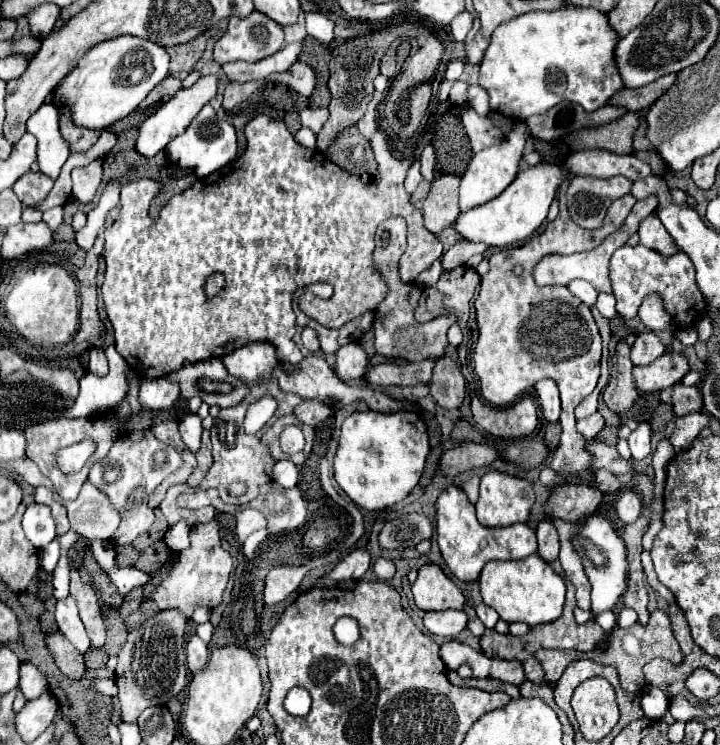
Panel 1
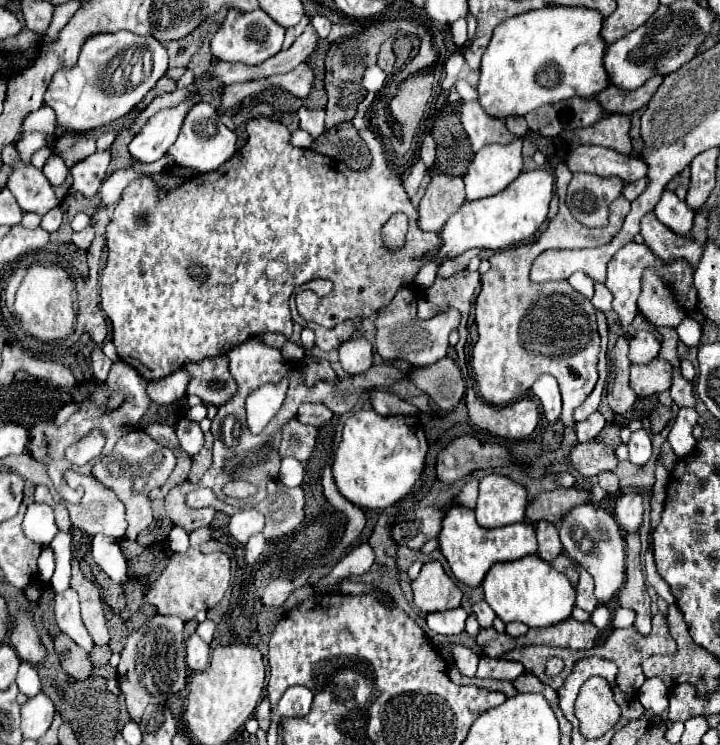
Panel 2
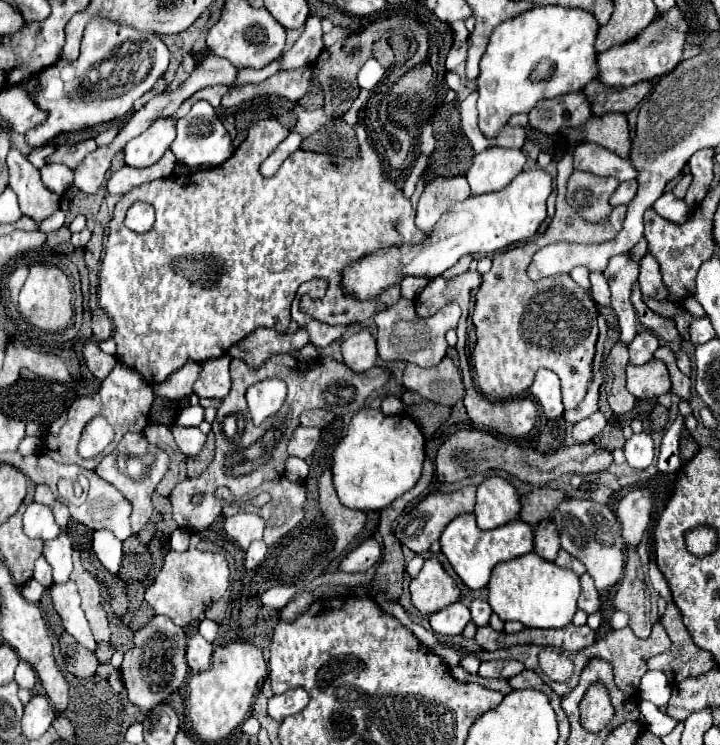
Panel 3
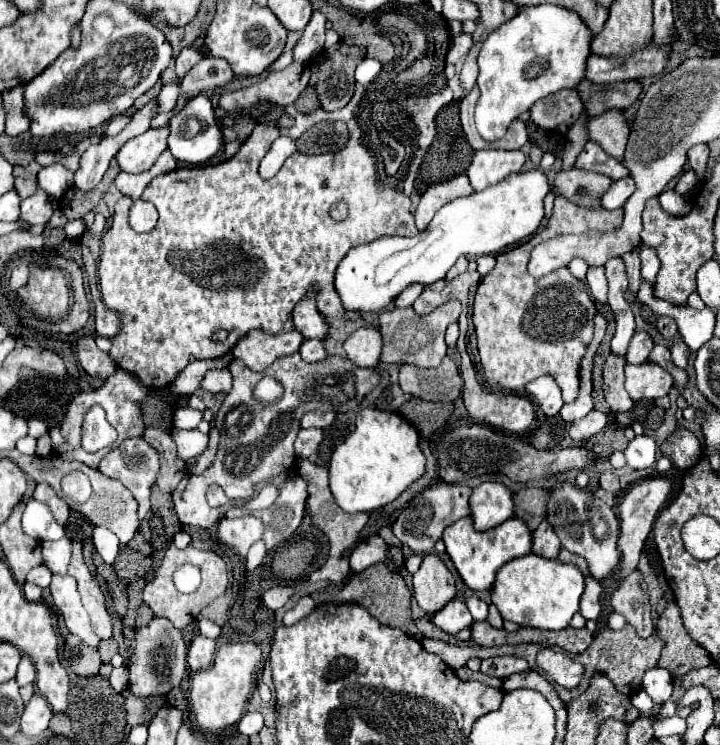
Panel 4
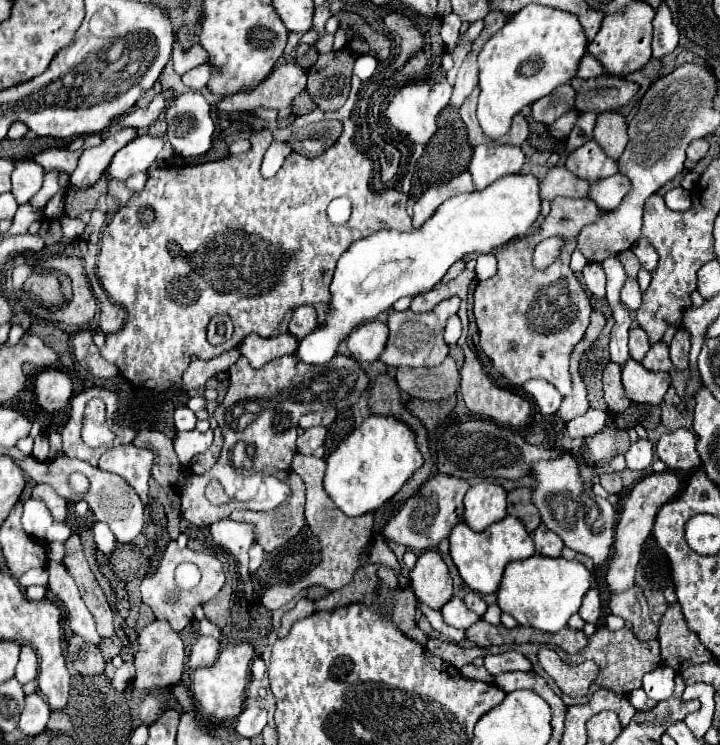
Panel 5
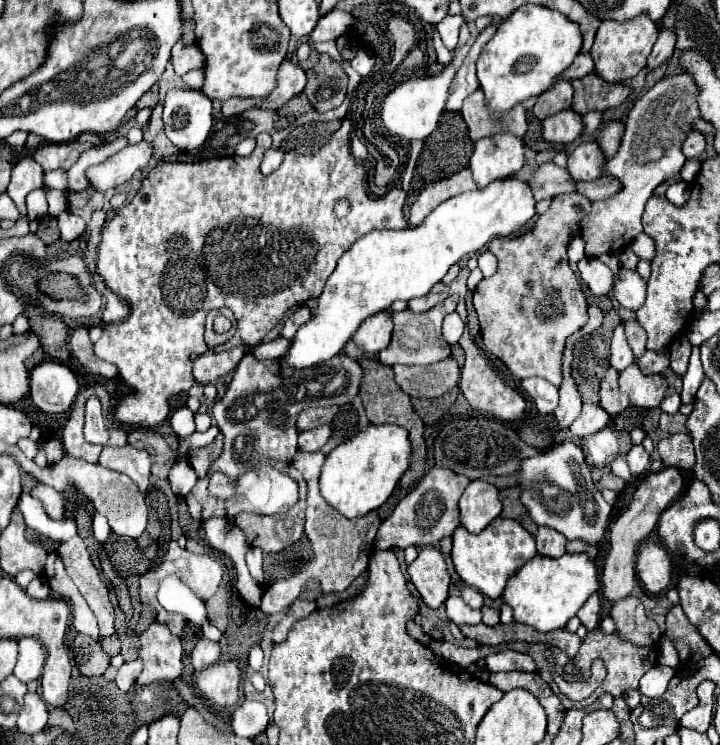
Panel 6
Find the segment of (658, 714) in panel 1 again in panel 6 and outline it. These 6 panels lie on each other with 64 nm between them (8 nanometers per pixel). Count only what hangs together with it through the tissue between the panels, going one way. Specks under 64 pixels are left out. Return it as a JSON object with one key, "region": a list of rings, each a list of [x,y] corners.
{"region":[[[658,664],[652,670],[648,670],[646,676],[642,676],[638,690],[644,696],[648,696],[648,698],[656,698],[656,696],[660,696],[660,694],[666,692],[668,682],[672,680],[672,676],[674,676],[674,670],[672,668]]]}

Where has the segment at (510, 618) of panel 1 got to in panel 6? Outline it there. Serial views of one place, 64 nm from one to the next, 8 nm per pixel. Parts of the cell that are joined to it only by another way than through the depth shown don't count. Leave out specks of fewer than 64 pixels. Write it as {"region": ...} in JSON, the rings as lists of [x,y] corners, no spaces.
{"region":[[[586,552],[580,554],[564,554],[560,558],[536,556],[508,580],[506,590],[502,594],[502,602],[514,608],[514,620],[520,624],[528,624],[540,632],[550,632],[564,628],[566,622],[576,616],[578,608],[598,592],[598,568],[594,560],[588,558]]]}

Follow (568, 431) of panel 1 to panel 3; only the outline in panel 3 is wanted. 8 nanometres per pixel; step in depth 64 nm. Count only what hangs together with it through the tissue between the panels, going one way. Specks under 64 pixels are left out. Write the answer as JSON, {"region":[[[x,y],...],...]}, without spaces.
{"region":[[[572,144],[564,154],[564,158],[558,162],[556,214],[550,226],[546,228],[546,232],[518,248],[510,248],[506,252],[496,254],[490,272],[482,274],[482,284],[478,288],[474,314],[472,314],[472,322],[476,326],[476,336],[478,336],[472,362],[476,370],[476,382],[482,394],[486,394],[492,400],[494,398],[508,400],[524,394],[532,384],[534,374],[540,368],[548,368],[562,382],[564,408],[572,410],[576,408],[576,404],[580,404],[592,380],[590,362],[594,358],[594,344],[598,338],[596,302],[590,298],[590,294],[584,288],[580,288],[566,274],[542,278],[538,282],[526,276],[526,268],[538,246],[546,246],[560,240],[586,242],[586,244],[604,242],[604,240],[612,240],[616,232],[620,232],[622,228],[626,206],[612,208],[604,224],[588,222],[572,206],[568,206],[564,194],[566,194],[568,174],[572,174],[574,170],[572,168],[574,148],[576,144]]]}

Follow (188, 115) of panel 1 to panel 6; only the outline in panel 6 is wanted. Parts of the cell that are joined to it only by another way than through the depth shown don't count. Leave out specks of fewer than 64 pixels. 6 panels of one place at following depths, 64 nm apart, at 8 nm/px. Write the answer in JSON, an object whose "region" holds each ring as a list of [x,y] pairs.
{"region":[[[142,140],[136,146],[126,146],[104,162],[88,168],[86,180],[94,192],[108,192],[124,186],[134,172],[142,170],[152,158],[152,146]]]}

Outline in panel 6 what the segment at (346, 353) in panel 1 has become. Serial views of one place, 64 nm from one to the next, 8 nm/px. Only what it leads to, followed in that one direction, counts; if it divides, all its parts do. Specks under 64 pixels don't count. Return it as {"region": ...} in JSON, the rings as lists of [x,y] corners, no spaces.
{"region":[[[388,310],[378,312],[376,316],[370,316],[368,320],[364,320],[364,324],[360,324],[360,328],[356,330],[356,336],[352,336],[352,340],[362,350],[362,354],[378,356],[378,352],[384,350],[386,344],[390,342],[392,328],[394,328],[392,314]]]}

